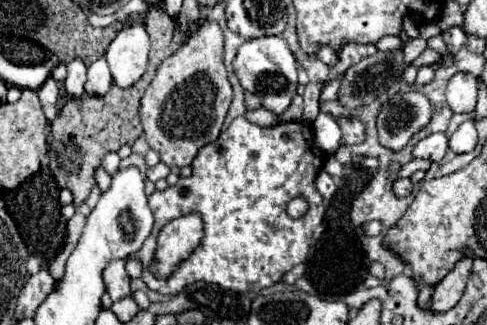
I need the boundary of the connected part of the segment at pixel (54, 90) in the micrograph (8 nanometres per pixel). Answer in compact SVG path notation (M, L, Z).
M50 77L40 89L38 89L38 97L40 97L40 103L42 105L54 105L56 99L58 99L58 83Z

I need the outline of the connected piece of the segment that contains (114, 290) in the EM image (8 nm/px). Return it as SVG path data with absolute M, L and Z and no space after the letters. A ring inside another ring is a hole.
M110 261L110 265L104 269L104 283L106 283L108 295L114 301L120 301L120 299L132 295L130 277L124 269L124 261Z

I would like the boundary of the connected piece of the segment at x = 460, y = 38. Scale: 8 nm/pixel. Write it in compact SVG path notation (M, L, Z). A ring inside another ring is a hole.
M450 27L450 29L446 29L446 31L442 33L442 37L444 37L450 53L456 53L456 51L460 51L462 47L466 47L466 39L468 39L466 33L462 31L462 27Z

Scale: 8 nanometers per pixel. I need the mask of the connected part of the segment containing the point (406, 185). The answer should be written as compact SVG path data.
M410 178L397 179L392 187L393 194L397 197L404 197L412 191L413 183Z

